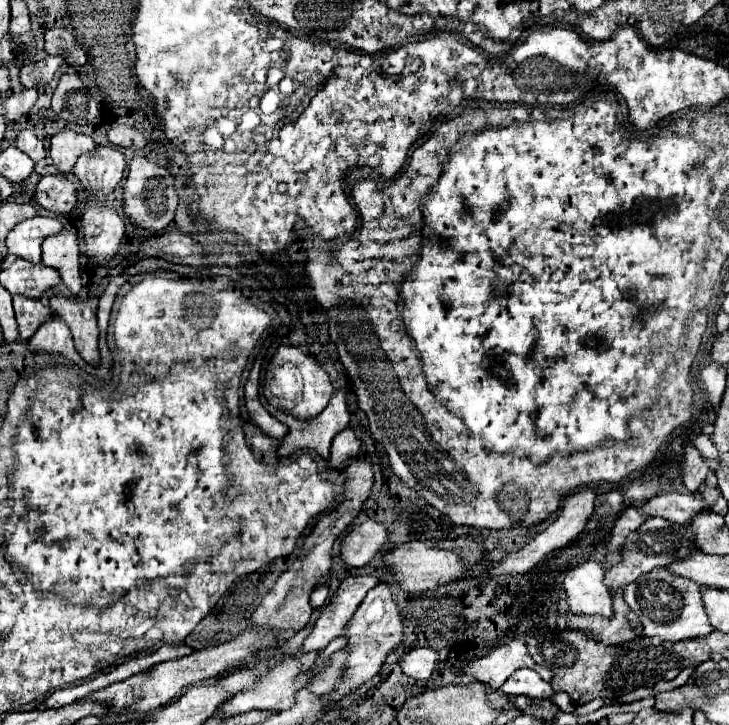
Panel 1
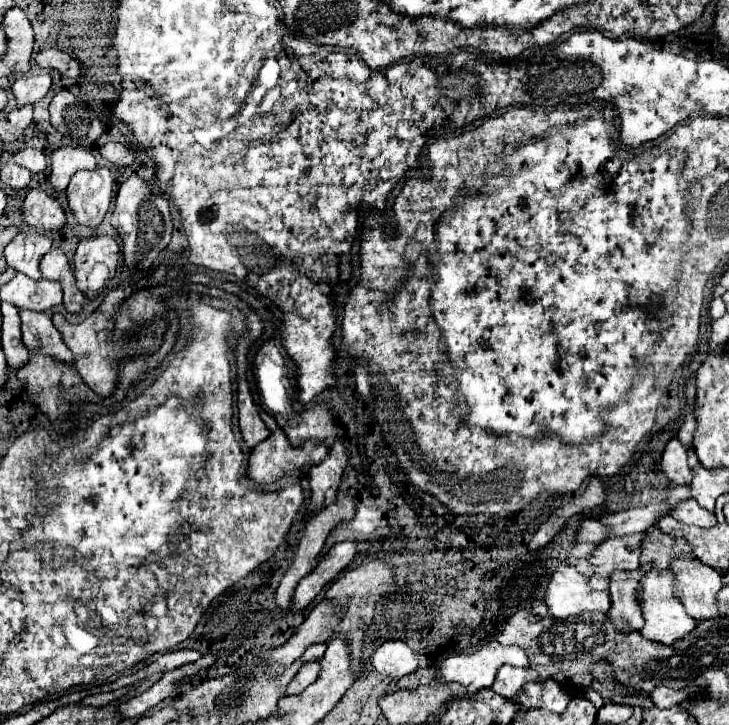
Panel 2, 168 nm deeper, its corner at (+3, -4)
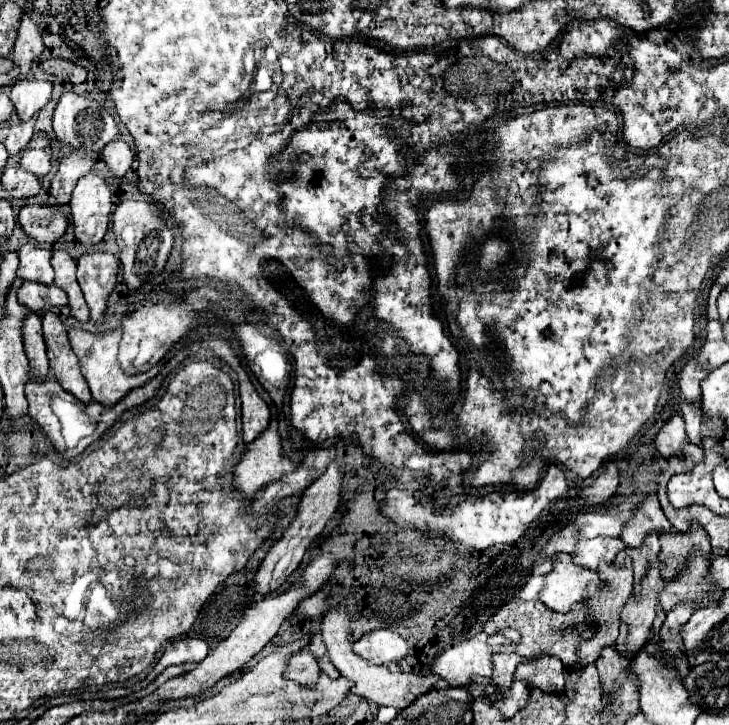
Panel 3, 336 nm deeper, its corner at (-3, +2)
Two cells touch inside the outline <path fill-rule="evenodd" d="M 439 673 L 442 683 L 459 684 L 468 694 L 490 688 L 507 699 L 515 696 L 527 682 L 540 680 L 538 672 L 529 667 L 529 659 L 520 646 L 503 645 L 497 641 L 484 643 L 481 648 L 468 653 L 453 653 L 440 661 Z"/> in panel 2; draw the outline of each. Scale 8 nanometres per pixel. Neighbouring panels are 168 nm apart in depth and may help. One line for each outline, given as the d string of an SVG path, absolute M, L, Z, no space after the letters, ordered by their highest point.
M497 641L484 643L481 648L468 653L453 653L440 661L439 673L442 683L456 683L466 688L468 694L490 688L495 680L498 668L504 664L515 667L529 667L529 659L520 646L503 645Z
M504 664L498 668L490 689L503 698L511 699L527 682L538 680L540 680L540 676L533 668Z

